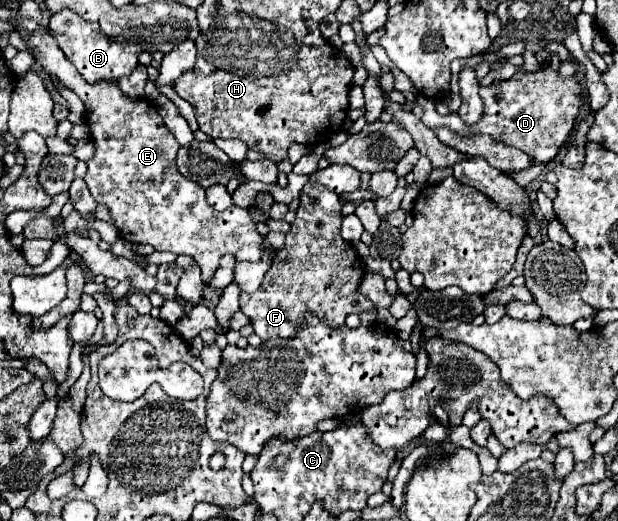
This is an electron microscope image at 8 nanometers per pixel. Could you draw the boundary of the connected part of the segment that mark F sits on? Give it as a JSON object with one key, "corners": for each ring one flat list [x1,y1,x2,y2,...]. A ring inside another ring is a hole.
{"corners":[[308,182,302,188,300,206,296,210,296,220,290,224,292,228,286,234,286,244,280,252,276,252,260,290,256,290,254,294,240,294,240,310,248,316,250,324,254,326,254,332,260,336,262,342,272,338,294,338,296,330,300,328,308,312,320,316,320,320,324,320,324,324,330,324,330,328,340,328,344,326,348,314,352,312,362,314,368,310,376,310,372,300,360,292,364,276,362,258,358,256,356,248,340,236,340,224,342,224,342,202,338,194]]}

